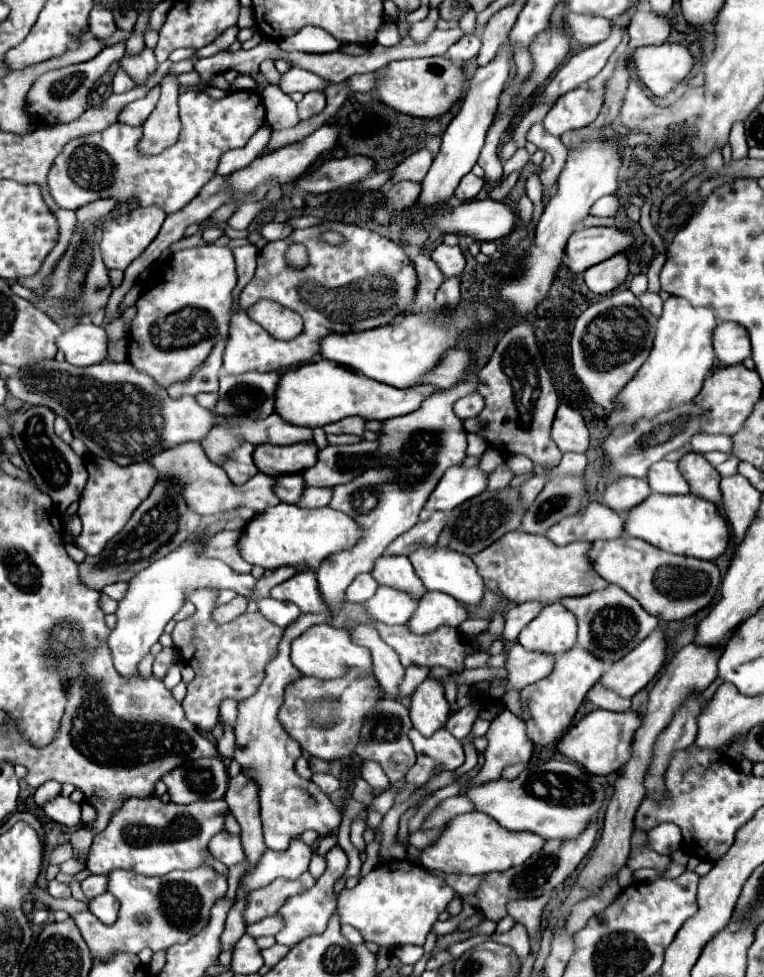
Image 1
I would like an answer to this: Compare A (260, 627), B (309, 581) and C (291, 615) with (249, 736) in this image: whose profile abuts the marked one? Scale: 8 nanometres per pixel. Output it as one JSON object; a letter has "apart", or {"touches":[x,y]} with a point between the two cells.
{"A":{"touches":[265,668]},"B":{"touches":[313,613]},"C":{"touches":[294,621]}}

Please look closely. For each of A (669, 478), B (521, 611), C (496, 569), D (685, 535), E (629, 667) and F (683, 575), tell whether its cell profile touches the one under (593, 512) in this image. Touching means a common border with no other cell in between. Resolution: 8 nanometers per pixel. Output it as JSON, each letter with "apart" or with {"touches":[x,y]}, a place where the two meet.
{"A":"apart","B":"apart","C":{"touches":[566,543]},"D":{"touches":[624,525]},"E":"apart","F":{"touches":[607,540]}}

